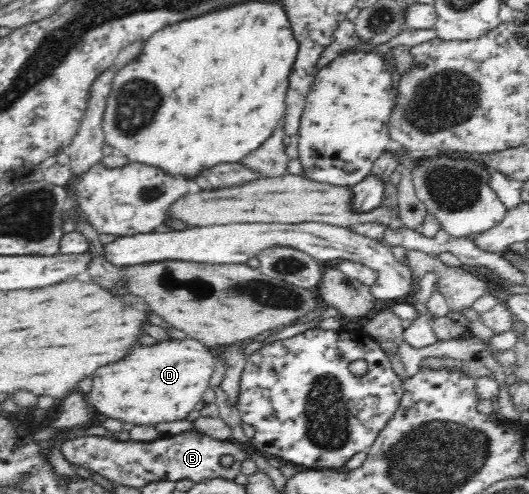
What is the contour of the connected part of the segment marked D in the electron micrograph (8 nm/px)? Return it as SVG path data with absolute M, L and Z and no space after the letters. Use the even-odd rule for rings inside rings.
M183 339L183 341L159 341L155 345L135 345L131 347L131 353L123 357L123 361L105 365L103 369L95 371L93 375L93 389L85 395L89 406L107 417L135 423L135 425L157 425L157 423L169 423L169 421L181 421L195 409L195 405L201 401L203 393L209 388L209 382L215 371L215 364L220 356L213 355L209 347L205 347L201 341L195 339Z

